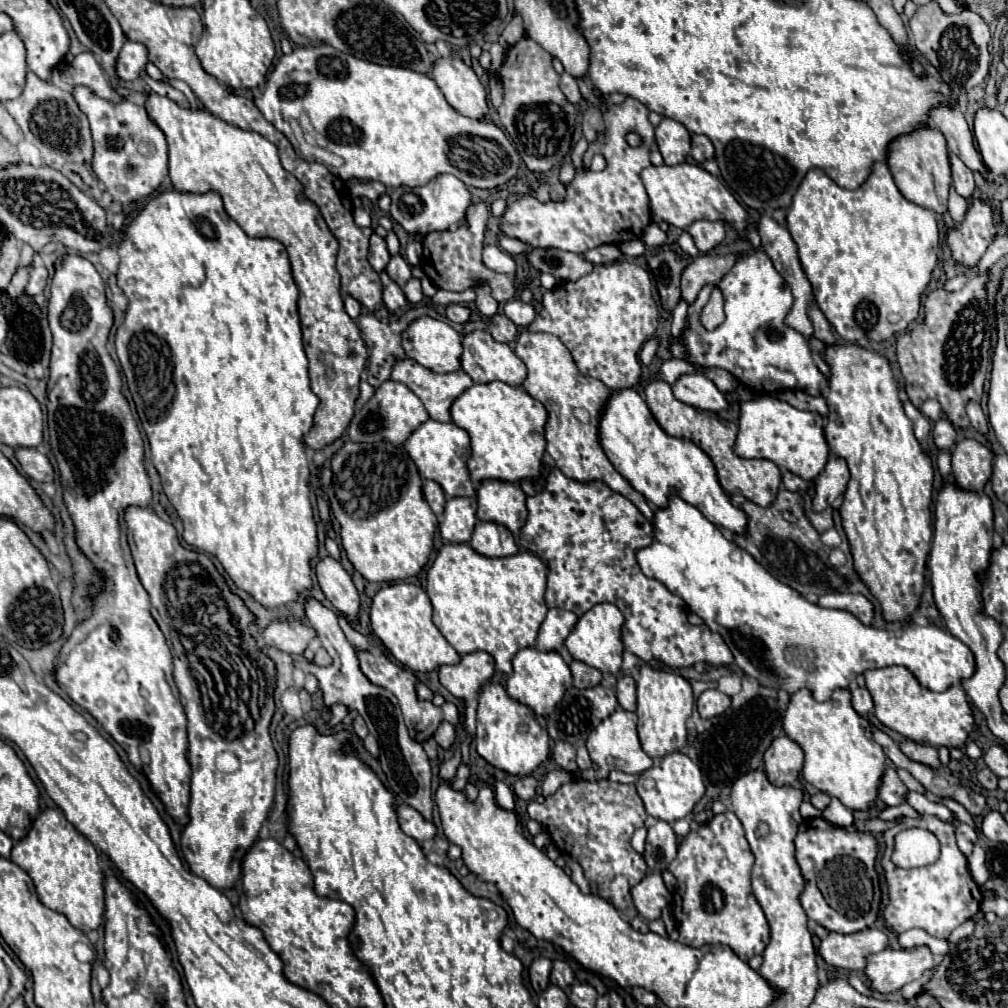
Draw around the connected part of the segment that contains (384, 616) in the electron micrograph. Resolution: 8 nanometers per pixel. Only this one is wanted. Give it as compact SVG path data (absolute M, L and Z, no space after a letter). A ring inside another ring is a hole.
M397 582L379 590L371 604L371 626L373 632L381 638L385 648L409 670L413 672L431 672L445 664L457 664L461 656L457 650L443 638L431 620L431 600L427 592L415 584Z

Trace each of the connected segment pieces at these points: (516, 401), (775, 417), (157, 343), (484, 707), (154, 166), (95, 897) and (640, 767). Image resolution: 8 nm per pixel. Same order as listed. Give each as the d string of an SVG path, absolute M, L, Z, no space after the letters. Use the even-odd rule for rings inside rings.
M503 382L473 384L451 406L453 422L471 438L471 458L467 462L473 484L483 480L537 480L543 472L545 454L545 406L529 396L523 388Z
M761 396L739 406L739 434L737 434L737 456L741 458L763 458L775 462L779 468L813 480L819 476L829 458L829 446L823 436L823 418L817 412L797 410L785 400L773 396Z
M177 190L155 196L129 224L125 240L119 246L119 272L117 284L129 298L125 322L117 328L115 350L125 372L129 392L137 404L141 426L151 446L151 460L159 472L161 486L179 518L185 524L183 540L199 552L213 554L231 576L231 580L245 592L249 592L261 606L277 608L295 602L303 590L313 588L311 560L319 552L317 524L309 502L309 460L303 436L313 426L313 414L319 398L311 392L307 374L307 356L303 348L301 324L297 314L297 286L291 276L289 256L281 242L271 238L249 238L237 222L227 218L223 202L215 192L207 194L185 194Z
M487 684L479 694L477 708L477 752L489 764L499 770L505 770L515 776L531 774L547 756L549 756L549 734L537 722L535 714L527 710L527 706L519 706L519 702L511 700L501 684ZM525 724L529 730L519 730Z
M85 86L73 88L73 98L91 124L91 134L93 134L93 144L95 144L93 170L95 170L97 178L103 182L105 190L113 196L113 200L119 204L131 204L131 202L139 202L145 196L153 194L157 190L157 186L161 184L161 180L167 176L167 140L165 140L165 134L161 132L161 128L149 118L149 114L145 114L145 108L137 106L129 100L123 100L117 104L107 102Z
M61 810L41 812L27 836L15 842L11 860L31 876L41 902L67 916L67 920L81 932L89 934L103 924L103 870L99 866L97 848L71 824Z
M617 708L611 716L607 716L589 736L587 736L587 752L591 760L603 770L621 770L625 774L641 774L653 766L653 760L643 752L637 738L637 714Z

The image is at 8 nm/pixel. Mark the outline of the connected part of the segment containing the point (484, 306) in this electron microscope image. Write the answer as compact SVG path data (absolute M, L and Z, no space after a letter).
M477 284L475 288L477 288L477 302L475 302L475 304L477 304L479 312L485 314L485 316L495 316L499 304L497 304L495 298L491 296L491 290L489 290L487 286L483 286L483 284Z

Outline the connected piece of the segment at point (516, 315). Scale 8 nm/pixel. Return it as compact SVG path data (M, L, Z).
M509 300L503 306L503 314L515 322L519 328L527 328L535 320L535 310L531 304L523 304L521 300Z

